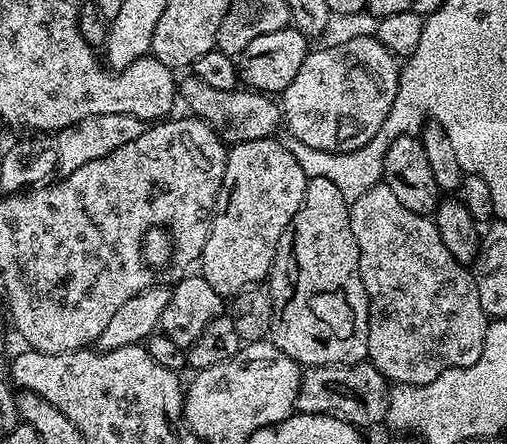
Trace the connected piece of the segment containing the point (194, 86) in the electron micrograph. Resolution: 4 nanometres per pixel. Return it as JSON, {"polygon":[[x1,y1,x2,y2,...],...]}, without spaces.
{"polygon":[[188,75,188,77,184,79,184,81,182,78,182,80,178,82,177,93,178,93,178,96,181,98,182,104,184,101,184,103,187,104,189,108,191,108,188,110,190,110,190,112,194,114,194,116,198,117,200,121,204,121,205,124,207,124,207,126,209,126,210,129,214,131,215,134,219,136,219,138,222,139,224,145,228,147,233,146,233,145,240,145,241,143,249,143,253,139,265,139,266,137,275,137,277,133,277,131,275,131,275,128,277,127,280,128,280,125,281,125,280,106,276,104,276,102,274,105,274,103,271,102,274,100,272,100,272,98,268,96,268,94,266,93,256,93,254,91,248,91,246,88,243,88,243,87,236,87,235,90,233,91,217,91,217,87,209,87,209,83,205,83,204,81,202,81,202,79,194,75]]}

